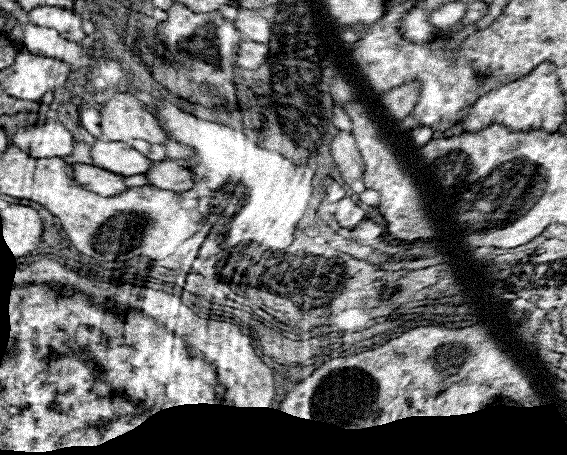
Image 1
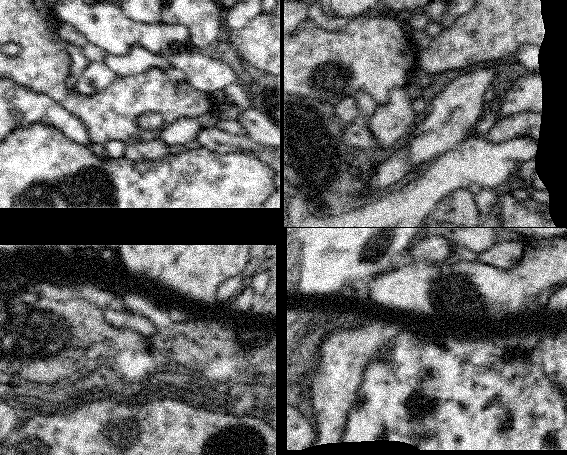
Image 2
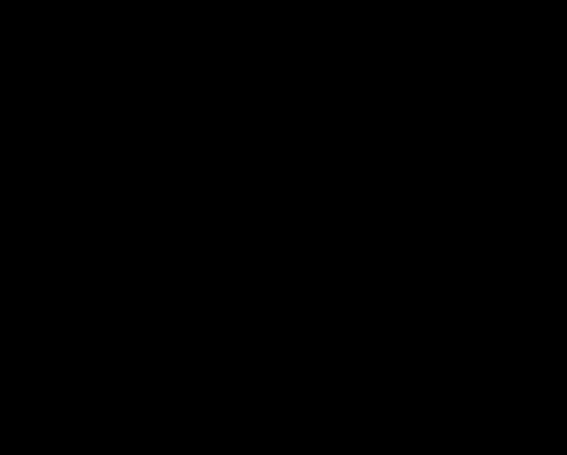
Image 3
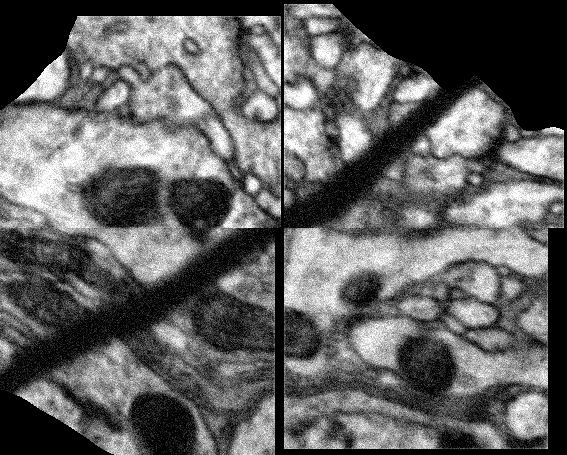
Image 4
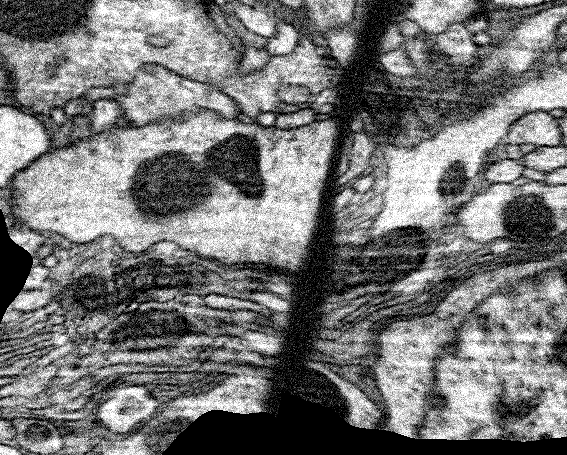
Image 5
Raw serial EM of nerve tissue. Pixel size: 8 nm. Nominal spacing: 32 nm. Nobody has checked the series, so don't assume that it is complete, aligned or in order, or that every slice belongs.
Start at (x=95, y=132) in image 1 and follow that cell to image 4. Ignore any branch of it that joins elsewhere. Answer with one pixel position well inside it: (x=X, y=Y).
(x=511, y=288)

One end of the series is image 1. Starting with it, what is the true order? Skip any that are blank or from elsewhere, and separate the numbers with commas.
1, 5, 4, 2

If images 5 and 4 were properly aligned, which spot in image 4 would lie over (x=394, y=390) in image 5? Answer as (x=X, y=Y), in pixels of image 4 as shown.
(x=242, y=452)

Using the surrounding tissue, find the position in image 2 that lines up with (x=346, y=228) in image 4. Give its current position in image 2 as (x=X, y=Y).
(x=351, y=208)

